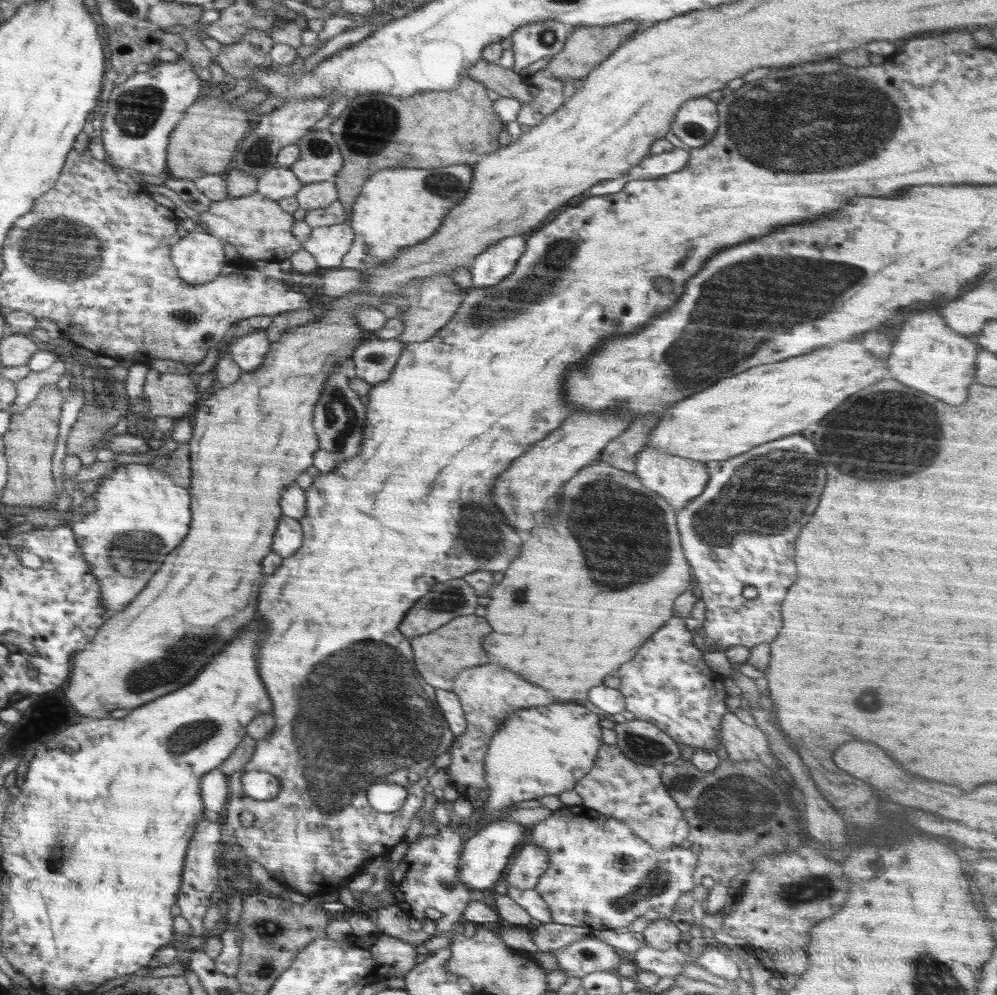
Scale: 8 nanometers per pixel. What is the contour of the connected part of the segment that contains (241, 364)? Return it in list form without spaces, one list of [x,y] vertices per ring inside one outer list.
[[[255,331],[238,339],[232,338],[229,354],[243,373],[257,370],[269,354],[271,344],[268,343],[265,331]]]

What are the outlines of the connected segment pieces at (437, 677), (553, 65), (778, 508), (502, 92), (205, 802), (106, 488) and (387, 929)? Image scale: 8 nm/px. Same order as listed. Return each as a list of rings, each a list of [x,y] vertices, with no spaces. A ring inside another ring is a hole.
[[[470,614],[470,616],[456,617],[428,634],[414,637],[411,647],[417,671],[430,686],[450,691],[454,679],[461,670],[486,664],[486,658],[482,658],[482,650],[480,650],[480,638],[486,634],[490,634],[490,626],[486,624],[486,620]]]
[[[632,21],[621,22],[608,26],[578,26],[570,29],[568,39],[562,50],[550,58],[546,65],[547,69],[554,78],[564,79],[573,78],[583,79],[591,73],[598,63],[606,60],[623,42],[626,42],[636,30],[636,24]]]
[[[792,434],[756,446],[754,450],[728,461],[708,462],[707,471],[708,482],[702,494],[677,511],[680,544],[692,568],[693,583],[700,588],[698,599],[706,605],[706,618],[702,622],[704,636],[712,638],[721,647],[746,646],[751,649],[762,642],[770,644],[782,628],[780,604],[784,594],[796,582],[796,566],[792,562],[792,556],[796,554],[794,542],[802,526],[816,510],[818,498],[826,484],[824,464],[820,462],[816,446],[810,440],[800,434]],[[746,586],[756,588],[756,598],[748,600],[742,595]]]
[[[480,58],[476,64],[468,68],[466,75],[482,82],[486,88],[494,90],[502,98],[516,98],[521,103],[530,102],[528,82],[512,69]]]
[[[217,768],[208,771],[200,779],[200,790],[202,805],[210,811],[223,814],[230,794],[227,776]]]
[[[155,463],[148,466],[138,464],[120,465],[114,470],[114,474],[104,476],[104,478],[98,482],[97,490],[92,494],[92,497],[96,501],[96,510],[84,515],[82,521],[73,523],[73,534],[78,543],[78,547],[80,547],[80,551],[82,551],[82,555],[84,555],[86,561],[90,563],[90,569],[97,575],[98,583],[100,583],[102,603],[105,604],[105,608],[109,610],[109,613],[114,614],[121,612],[121,610],[130,604],[130,601],[134,600],[134,597],[138,596],[138,593],[142,592],[144,586],[149,584],[150,579],[154,576],[154,572],[158,570],[162,558],[164,558],[168,552],[172,552],[172,550],[184,540],[184,536],[188,534],[188,528],[190,528],[190,496],[188,496],[188,492],[186,492],[185,488],[176,486],[166,474],[163,474],[158,463]]]
[[[392,905],[379,910],[376,925],[378,930],[384,931],[384,933],[394,938],[398,938],[403,942],[408,942],[414,945],[424,944],[427,939],[439,935],[439,931],[430,935],[422,930],[414,931],[410,929],[410,927],[408,927],[407,918],[407,913],[400,910],[398,906]]]

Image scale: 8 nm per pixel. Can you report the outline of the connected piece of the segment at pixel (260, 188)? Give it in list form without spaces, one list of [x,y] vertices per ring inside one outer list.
[[[274,164],[274,168],[270,168],[257,179],[257,191],[276,201],[280,198],[294,197],[301,186],[296,174],[289,167],[278,164]]]

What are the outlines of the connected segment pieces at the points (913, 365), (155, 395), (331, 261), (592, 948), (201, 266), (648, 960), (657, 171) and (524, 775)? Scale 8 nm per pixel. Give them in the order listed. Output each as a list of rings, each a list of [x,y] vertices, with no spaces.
[[[939,309],[913,312],[896,325],[898,335],[892,345],[889,358],[885,361],[894,380],[930,394],[946,404],[958,406],[968,398],[968,386],[974,382],[976,352],[980,347],[973,338],[955,334],[946,327]]]
[[[150,368],[147,372],[144,385],[144,402],[150,405],[150,413],[146,418],[158,418],[158,416],[172,417],[176,420],[183,418],[190,407],[199,402],[201,390],[199,390],[193,374],[160,374]]]
[[[348,222],[314,228],[304,241],[303,249],[308,250],[316,260],[319,271],[338,268],[354,240],[354,232]]]
[[[594,935],[585,936],[573,944],[564,946],[548,954],[556,958],[558,967],[564,969],[566,978],[578,977],[579,979],[592,972],[610,971],[612,968],[618,968],[618,965],[625,958],[616,948],[613,948],[610,944],[603,942]]]
[[[202,226],[195,228],[186,236],[180,238],[178,244],[174,248],[170,248],[172,250],[170,252],[171,259],[176,267],[177,275],[188,284],[196,285],[212,282],[226,264],[222,243],[220,237],[212,236]]]
[[[681,944],[667,950],[657,950],[646,945],[632,954],[629,959],[642,971],[652,971],[661,977],[676,977],[682,974],[687,954],[686,948]]]
[[[675,147],[674,150],[662,154],[648,154],[627,173],[629,181],[646,178],[660,178],[682,170],[689,162],[689,152],[684,148]]]
[[[558,701],[552,706],[522,710],[522,714],[506,718],[492,736],[484,756],[488,801],[480,813],[491,815],[522,800],[559,795],[574,788],[576,781],[592,769],[602,743],[598,715],[583,703]]]

